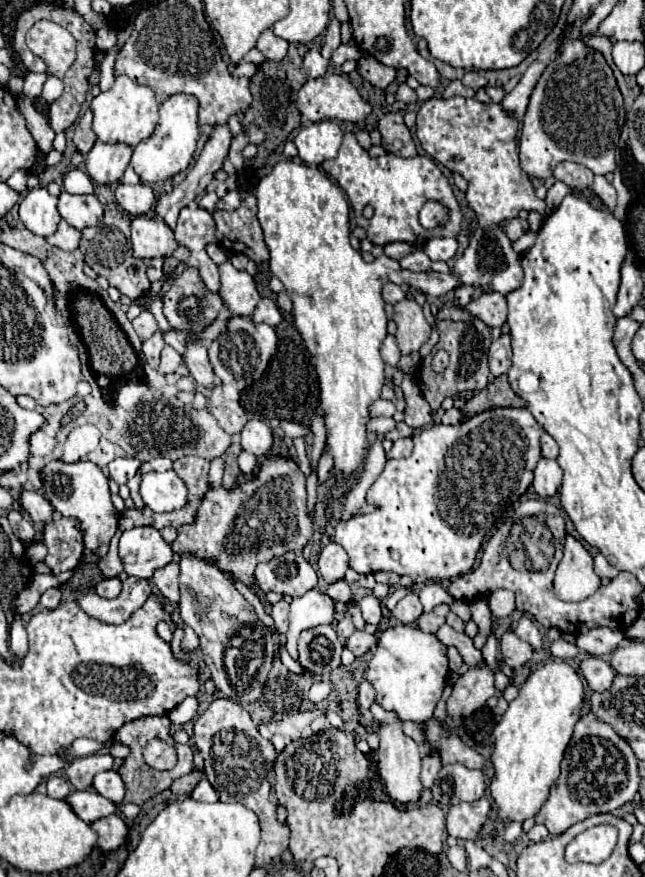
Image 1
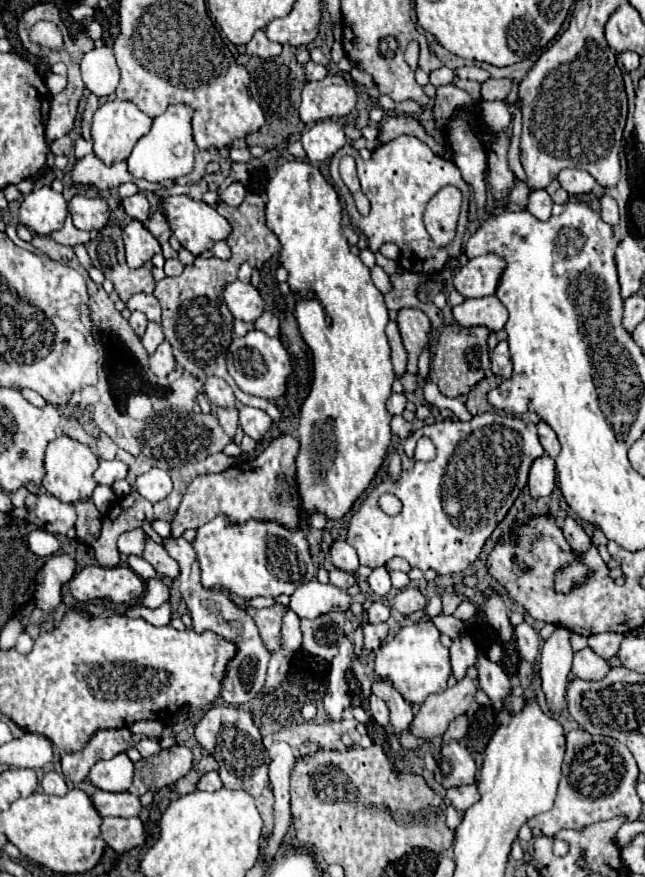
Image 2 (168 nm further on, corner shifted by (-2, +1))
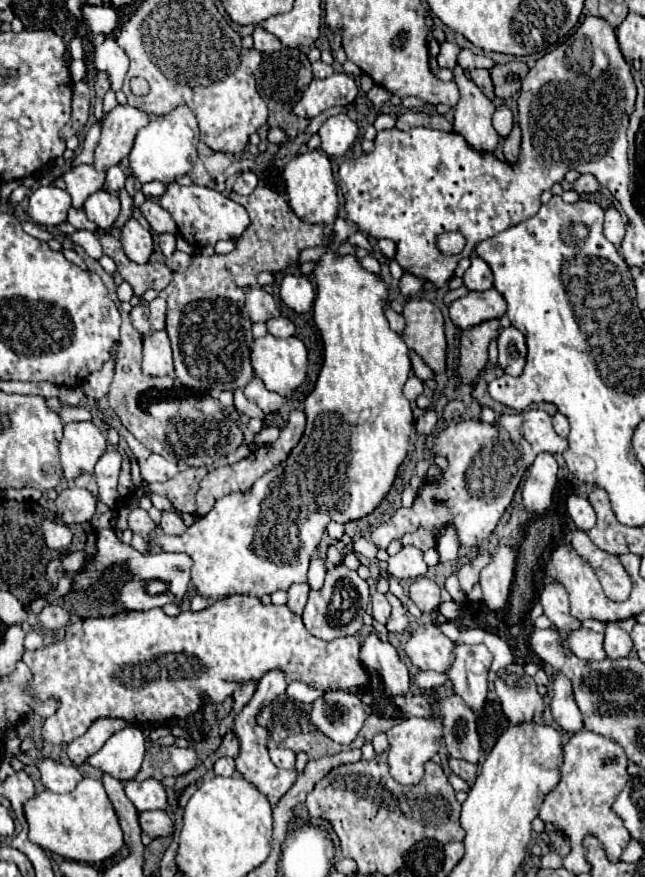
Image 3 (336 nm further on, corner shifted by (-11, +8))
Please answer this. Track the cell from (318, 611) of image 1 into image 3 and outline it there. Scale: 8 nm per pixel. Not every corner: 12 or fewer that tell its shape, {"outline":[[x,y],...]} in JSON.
{"outline":[[312,558],[306,584],[324,586],[324,560]]}

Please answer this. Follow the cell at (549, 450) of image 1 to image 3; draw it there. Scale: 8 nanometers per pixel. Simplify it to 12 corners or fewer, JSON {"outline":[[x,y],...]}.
{"outline":[[560,412],[552,418],[558,436],[568,438],[568,420]]}

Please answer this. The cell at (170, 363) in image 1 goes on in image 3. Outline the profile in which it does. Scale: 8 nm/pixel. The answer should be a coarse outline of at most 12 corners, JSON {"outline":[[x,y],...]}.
{"outline":[[166,330],[144,338],[142,370],[150,376],[174,372]]}

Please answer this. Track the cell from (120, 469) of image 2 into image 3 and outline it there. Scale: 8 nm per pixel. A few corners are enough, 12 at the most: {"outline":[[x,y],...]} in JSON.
{"outline":[[108,450],[96,464],[94,476],[104,504],[116,508],[122,456]]}

